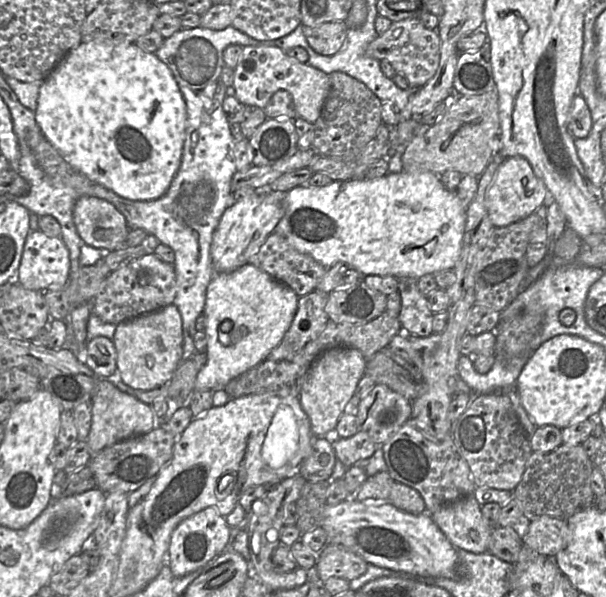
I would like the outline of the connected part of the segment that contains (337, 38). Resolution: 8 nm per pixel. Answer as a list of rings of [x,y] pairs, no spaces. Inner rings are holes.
[[[345,21],[323,23],[316,27],[303,27],[304,36],[315,52],[323,56],[336,54],[343,46],[348,26]]]

